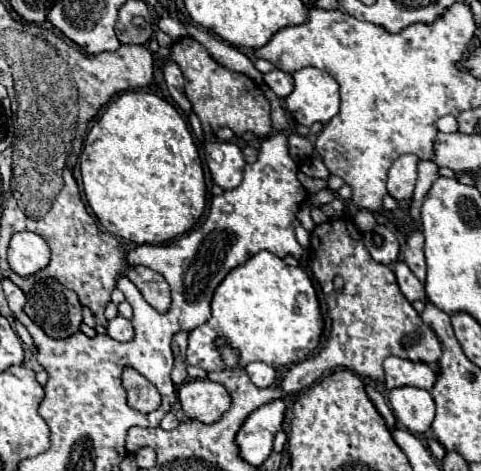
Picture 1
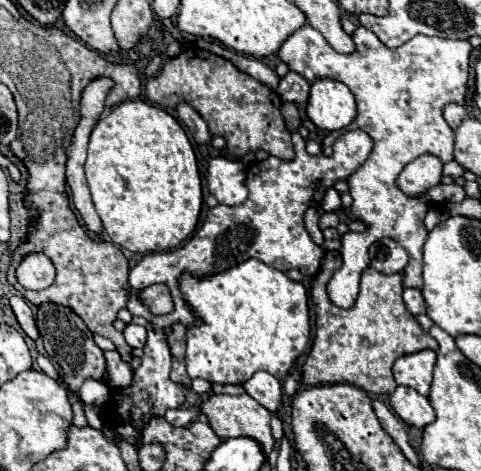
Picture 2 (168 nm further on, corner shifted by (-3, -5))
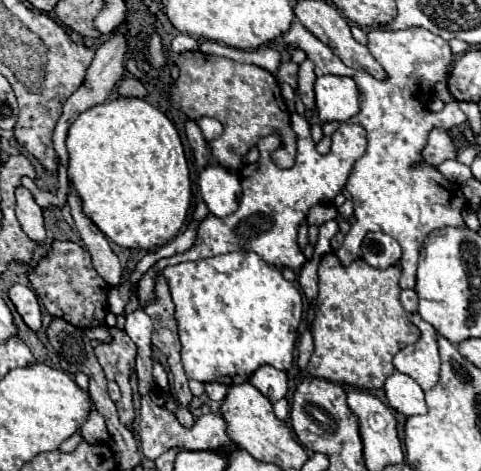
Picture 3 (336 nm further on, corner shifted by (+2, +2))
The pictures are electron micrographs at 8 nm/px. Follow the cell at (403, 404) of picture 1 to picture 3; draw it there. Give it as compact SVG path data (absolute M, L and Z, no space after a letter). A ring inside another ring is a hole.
M398 371L392 373L386 379L384 391L386 391L388 405L406 417L424 415L428 411L422 387L412 377L408 377L404 373L398 373Z

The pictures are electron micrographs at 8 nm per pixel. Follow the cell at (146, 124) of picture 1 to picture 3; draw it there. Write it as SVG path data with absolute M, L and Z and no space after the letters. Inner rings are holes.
M118 97L80 113L66 137L68 181L82 199L82 213L116 245L128 249L156 249L182 229L190 205L190 175L178 131L170 119L144 99Z

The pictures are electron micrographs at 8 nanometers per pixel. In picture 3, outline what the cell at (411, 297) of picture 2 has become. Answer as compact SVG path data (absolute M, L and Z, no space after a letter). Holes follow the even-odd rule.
M402 291L400 295L400 301L402 301L402 307L408 311L408 313L414 313L418 309L418 295L416 291Z

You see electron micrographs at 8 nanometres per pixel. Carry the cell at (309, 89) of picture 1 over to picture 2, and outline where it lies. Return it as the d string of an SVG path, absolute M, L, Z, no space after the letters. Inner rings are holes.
M315 80L307 100L307 116L321 130L343 130L357 116L355 98L339 80Z

